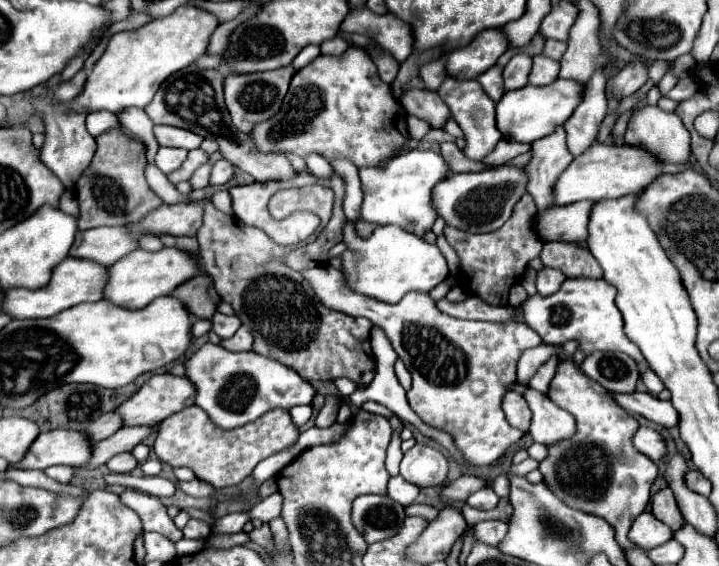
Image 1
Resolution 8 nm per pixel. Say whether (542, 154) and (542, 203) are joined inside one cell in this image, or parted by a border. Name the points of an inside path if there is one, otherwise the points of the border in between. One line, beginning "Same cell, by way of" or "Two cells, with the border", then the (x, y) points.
Same cell, by way of (550, 159), (541, 174)

